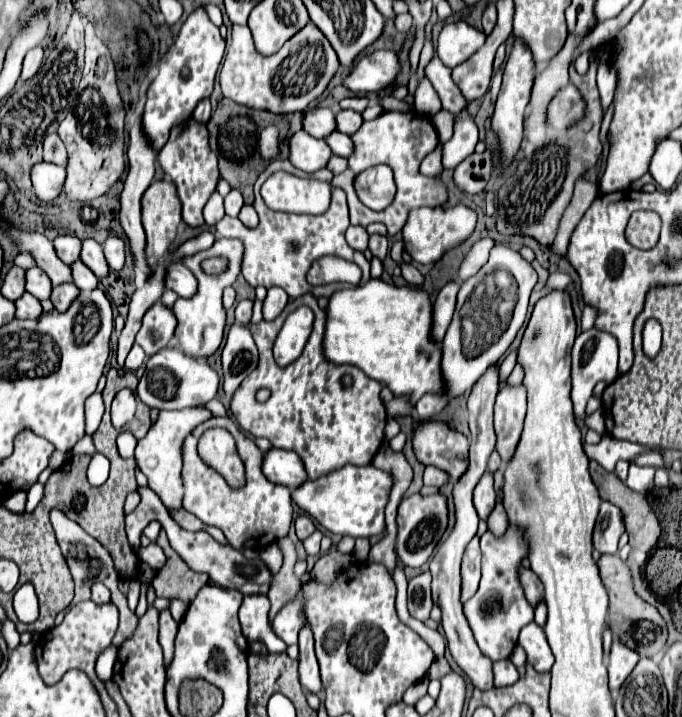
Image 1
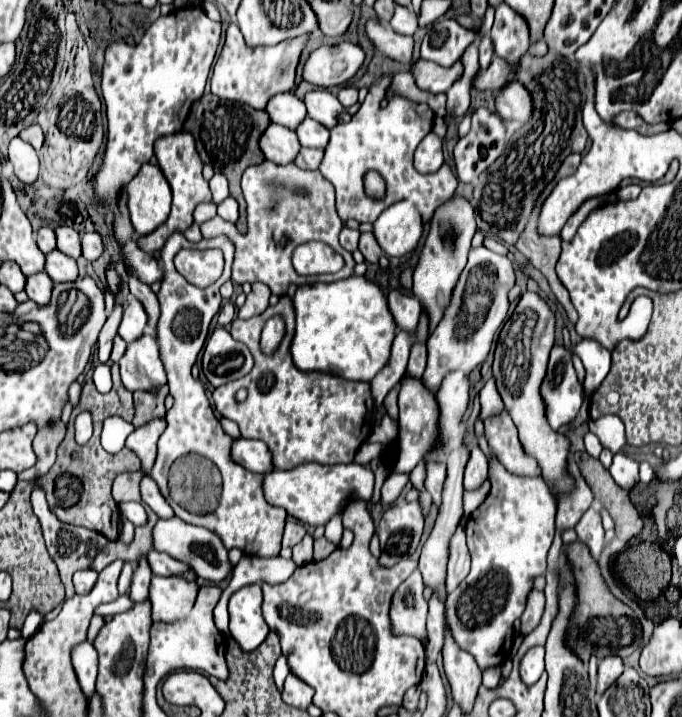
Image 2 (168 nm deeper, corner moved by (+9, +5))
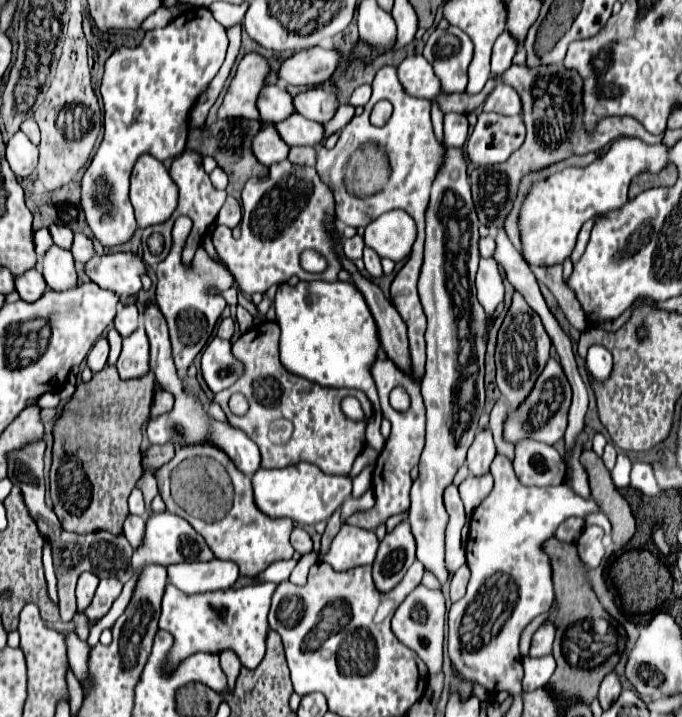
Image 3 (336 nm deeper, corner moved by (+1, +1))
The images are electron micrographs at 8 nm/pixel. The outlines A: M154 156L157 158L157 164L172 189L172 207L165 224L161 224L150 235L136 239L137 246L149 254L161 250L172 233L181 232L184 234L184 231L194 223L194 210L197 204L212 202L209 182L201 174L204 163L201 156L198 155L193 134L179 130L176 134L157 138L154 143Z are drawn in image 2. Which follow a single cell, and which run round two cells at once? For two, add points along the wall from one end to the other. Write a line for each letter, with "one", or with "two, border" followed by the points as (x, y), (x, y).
A: one

